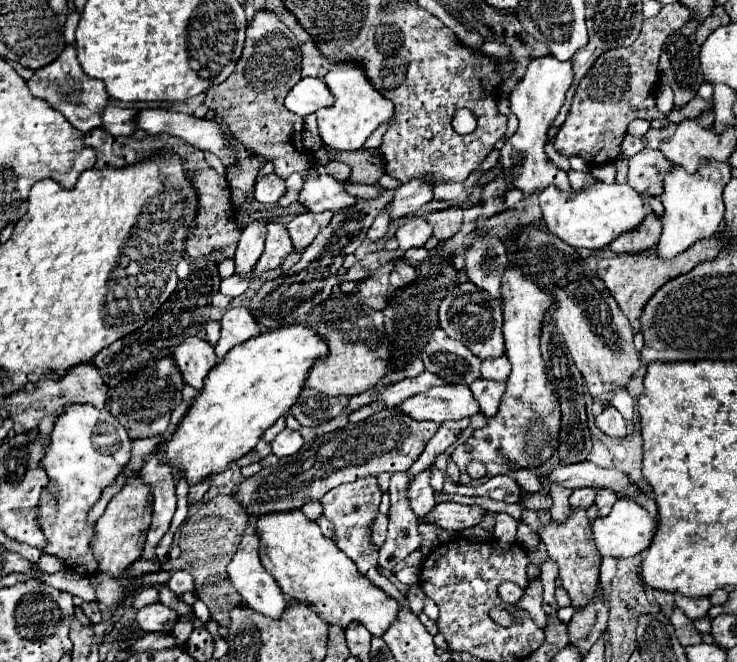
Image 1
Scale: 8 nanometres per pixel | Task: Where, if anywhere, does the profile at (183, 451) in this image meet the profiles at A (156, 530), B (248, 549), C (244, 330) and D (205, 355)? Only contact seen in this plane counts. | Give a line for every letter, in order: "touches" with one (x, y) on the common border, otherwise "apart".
A: touches (163, 459)
B: apart
C: touches (240, 345)
D: touches (206, 376)

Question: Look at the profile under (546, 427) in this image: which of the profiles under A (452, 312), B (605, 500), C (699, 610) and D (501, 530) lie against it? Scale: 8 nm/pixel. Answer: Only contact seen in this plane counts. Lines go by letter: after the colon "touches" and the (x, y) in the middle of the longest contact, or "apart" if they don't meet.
A: touches (502, 325)
B: apart
C: apart
D: apart

